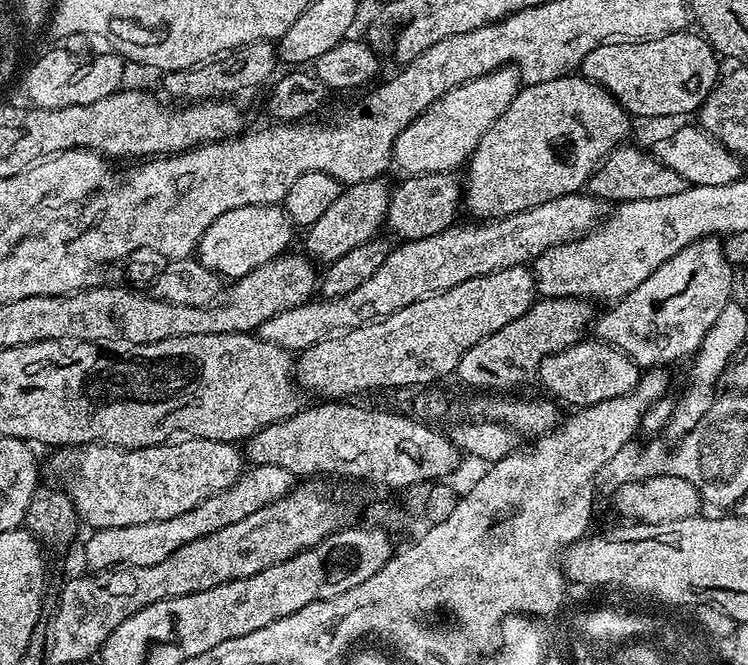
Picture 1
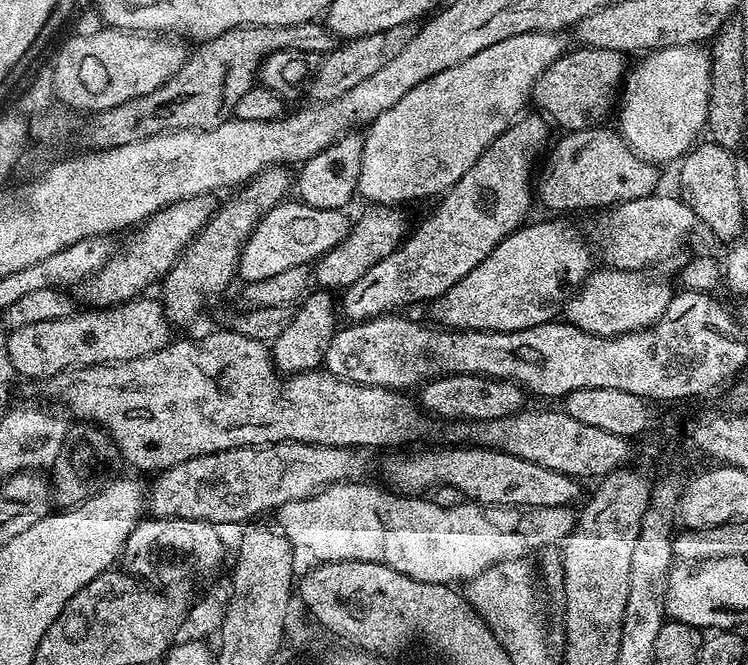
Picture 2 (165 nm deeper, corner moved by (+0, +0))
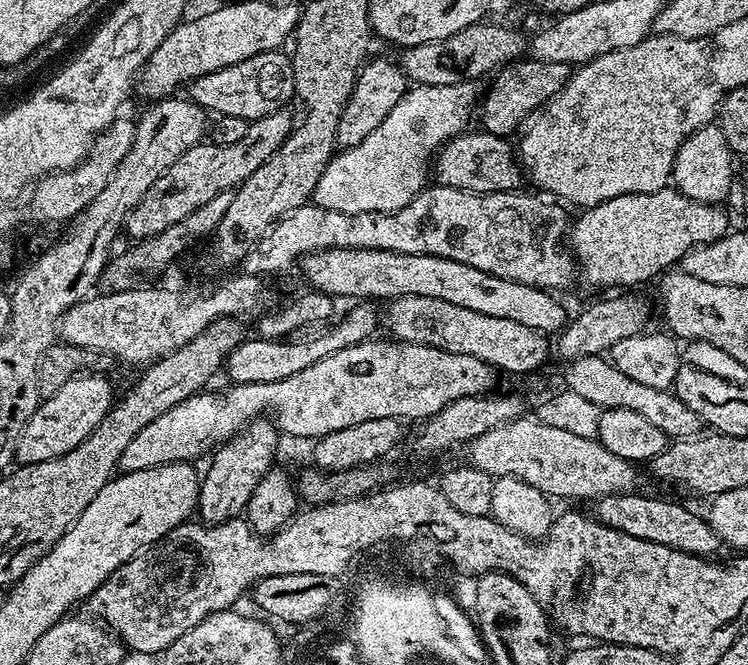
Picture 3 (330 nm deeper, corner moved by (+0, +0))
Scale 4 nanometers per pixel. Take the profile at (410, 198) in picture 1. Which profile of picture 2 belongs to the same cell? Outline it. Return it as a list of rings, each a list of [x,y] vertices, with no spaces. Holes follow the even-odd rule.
[[[387,204],[368,206],[368,209],[357,220],[354,220],[344,239],[339,240],[330,251],[315,261],[316,284],[321,289],[346,289],[362,274],[366,274],[366,270],[374,266],[374,262],[380,262],[382,258],[395,252],[410,228],[410,223],[408,224],[407,218],[400,211],[399,207]]]

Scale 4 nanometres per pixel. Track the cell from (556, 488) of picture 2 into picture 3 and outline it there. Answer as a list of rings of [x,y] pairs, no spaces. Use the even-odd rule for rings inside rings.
[[[619,492],[613,496],[602,496],[595,501],[595,519],[610,526],[613,530],[622,530],[639,540],[670,546],[682,550],[691,556],[715,557],[722,548],[720,535],[709,526],[707,519],[696,512],[691,512],[684,504],[675,504],[672,500],[659,500],[656,496],[636,496],[632,492]]]

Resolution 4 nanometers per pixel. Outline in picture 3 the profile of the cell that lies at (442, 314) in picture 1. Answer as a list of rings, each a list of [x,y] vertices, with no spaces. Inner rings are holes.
[[[669,186],[646,194],[622,194],[593,208],[583,209],[579,213],[580,217],[572,224],[572,244],[570,243],[570,252],[582,273],[582,280],[596,288],[628,290],[633,287],[631,284],[644,284],[652,279],[655,281],[661,274],[679,265],[691,248],[728,235],[728,216],[721,205],[703,204],[685,196],[683,191],[676,189],[675,192],[674,188]]]

